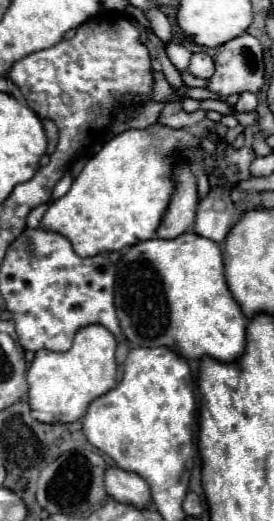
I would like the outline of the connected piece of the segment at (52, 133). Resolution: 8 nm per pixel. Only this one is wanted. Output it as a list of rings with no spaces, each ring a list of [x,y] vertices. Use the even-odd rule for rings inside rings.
[[[44,121],[44,131],[46,131],[46,137],[48,137],[48,147],[46,147],[46,153],[52,155],[54,149],[56,149],[56,143],[58,143],[58,129],[52,121]]]

